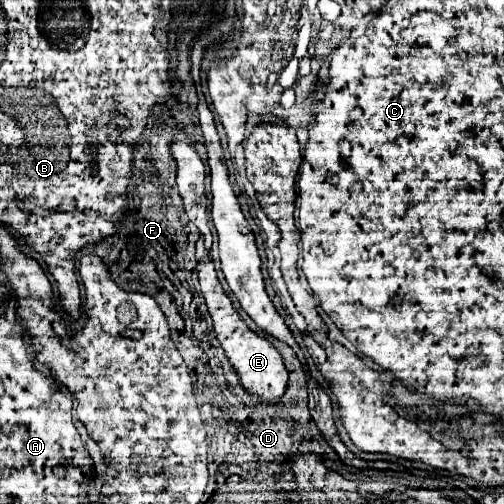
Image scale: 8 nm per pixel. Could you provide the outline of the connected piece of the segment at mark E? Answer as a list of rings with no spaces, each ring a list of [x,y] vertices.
[[[201,237],[197,241],[197,273],[199,273],[201,293],[203,293],[205,303],[209,307],[209,315],[213,317],[217,339],[219,339],[229,363],[233,365],[235,373],[239,375],[241,387],[245,391],[257,395],[259,403],[267,403],[267,405],[277,403],[283,397],[285,389],[287,389],[287,369],[283,365],[283,359],[281,359],[279,351],[265,337],[251,331],[247,327],[247,323],[239,317],[239,313],[235,311],[231,299],[225,295],[225,291],[223,291],[219,279],[217,279],[217,273],[213,269],[213,261],[209,257],[209,251],[203,247]]]

